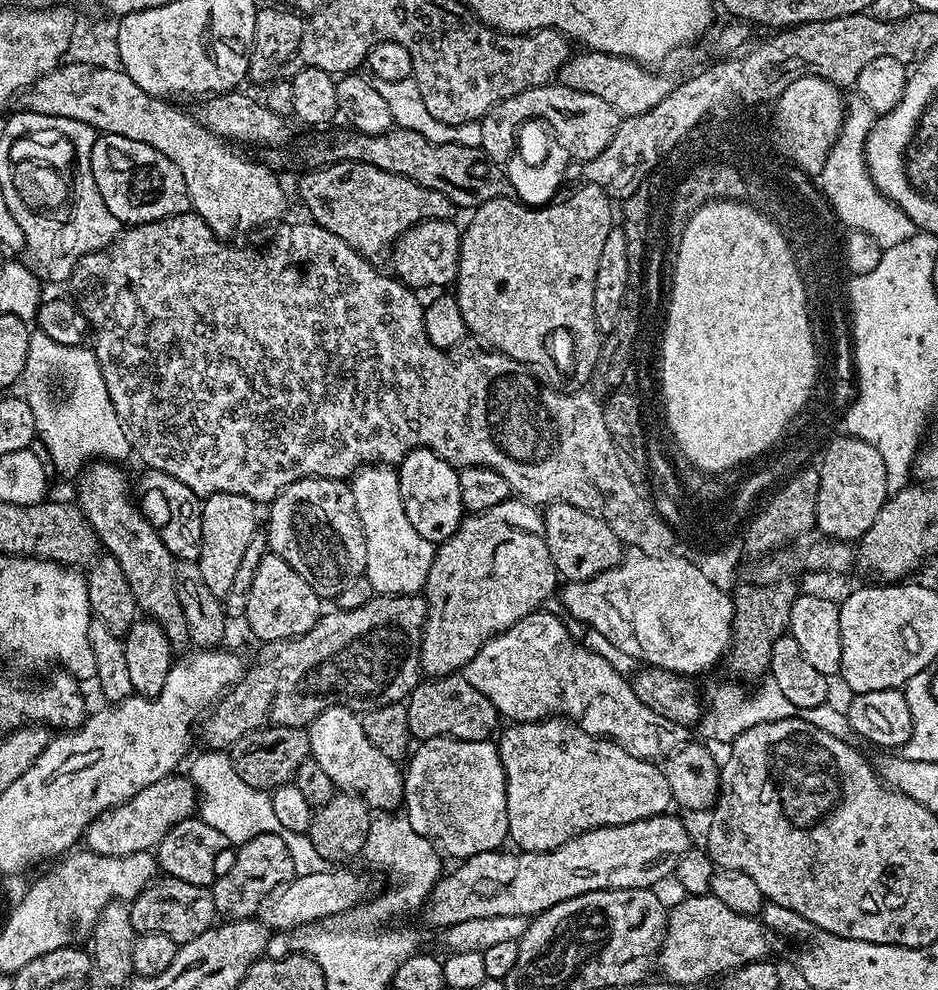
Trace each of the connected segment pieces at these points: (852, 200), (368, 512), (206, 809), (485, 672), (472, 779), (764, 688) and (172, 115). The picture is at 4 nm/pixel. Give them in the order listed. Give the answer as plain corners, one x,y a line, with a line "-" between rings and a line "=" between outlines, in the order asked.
849,99
844,114
844,125
832,141
832,151
828,153
825,165
822,166
818,184
827,193
835,219
840,219
845,224
845,229
870,234
870,238
874,238
874,242
878,242
880,250
883,250
898,246
898,242
906,242
906,238
913,236
918,229
915,221
911,220
895,201
885,196
882,190
878,190
870,174
864,151
873,126
872,107
862,99
=
365,466
355,473
350,480
354,494
354,506
358,506
358,518
362,522
362,530
366,538
366,566
364,575
370,578
370,586
381,596
410,596
419,593
428,580
432,560
436,556
436,548
410,526
410,518
406,518
406,510
402,506
402,490
400,474
392,466
=
204,750
188,770
188,776
197,788
199,817
223,834
225,841
231,845
245,844
261,831
279,833
282,842
286,842
286,850
290,850
290,862
294,862
297,873
319,872
325,867
325,860
318,856
308,835
286,830
275,817
271,795
242,781
234,770
229,753
222,750
=
544,611
531,612
502,634
486,641
482,650
478,650
478,654
474,654
472,661
462,669
470,686
476,687
481,694
486,694
486,698
494,702
497,713
503,719
505,716
505,721
542,720
549,714
559,714
579,722
586,726
587,731
605,740
621,744
630,754
650,761
660,758
656,756
667,757
689,739
689,729
685,725
670,722
670,718
662,718
662,714
650,710
650,706
640,701
624,674
614,670
598,654
584,648
581,641
569,634
563,619
559,620
554,613
=
435,736
429,740
421,740
411,749
403,774
402,808
410,826
414,826
418,834
431,840
445,857
467,858
483,852
495,852
505,847
509,839
508,815
506,814
506,774
502,766
499,747
491,739
455,740
449,736
=
765,677
760,683
760,688
754,693
744,693
741,686
732,682
726,682
724,684
714,684
708,690
708,700
706,696
706,705
701,713
700,719
697,721
696,730
698,730
699,736
706,742
720,742
724,745
732,743
737,737
744,731
750,728
750,726
761,725
762,722
774,722
781,720
782,718
790,718
799,716
808,724
812,724
812,716
808,716
808,708
798,709
792,702
787,701
784,697
782,690
778,688
778,682
774,682
772,677
=
73,62
61,63
50,74
38,78
32,83
22,96
23,107
42,115
61,116
62,118
74,118
79,122
88,123
96,129
97,133
122,134
126,138
134,138
134,142
146,142
146,146
154,146
178,170
182,170
182,178
186,178
188,197
192,199
192,208
196,215
200,216
212,228
212,233
221,238
232,238
239,228
256,228
259,224
268,224
276,220
284,212
284,188
275,171
259,159
247,160
235,152
231,143
225,142
210,130
206,130
196,121
195,115
183,112
175,108
175,103
167,99
151,96
134,82
121,69
106,70
93,68
86,64

